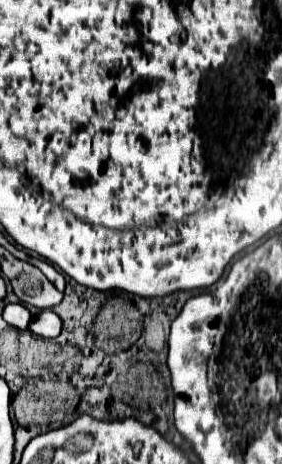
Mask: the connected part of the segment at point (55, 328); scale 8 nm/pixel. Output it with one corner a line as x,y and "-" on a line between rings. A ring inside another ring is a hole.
42,310
34,322
30,332
42,336
42,338
56,338
62,332
62,320
58,318
58,314
54,314
52,310

